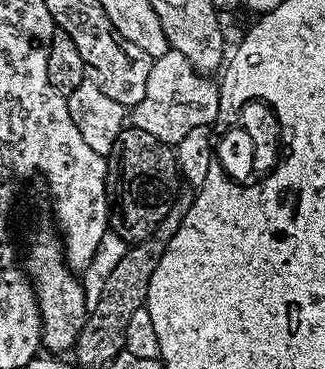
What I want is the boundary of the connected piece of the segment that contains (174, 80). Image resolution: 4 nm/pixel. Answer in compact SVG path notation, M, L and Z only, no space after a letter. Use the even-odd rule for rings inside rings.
M168 50L151 64L149 81L145 85L145 97L136 107L130 108L130 126L153 133L160 143L174 145L192 129L211 127L219 112L219 83L204 73L181 53Z

